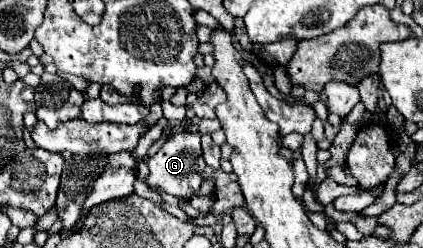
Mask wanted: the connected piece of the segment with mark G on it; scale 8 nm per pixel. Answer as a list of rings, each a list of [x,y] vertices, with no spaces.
[[[177,133],[167,139],[167,143],[149,157],[149,175],[145,177],[145,183],[153,189],[161,189],[169,195],[191,199],[199,191],[203,183],[203,171],[205,171],[205,161],[201,153],[201,133]]]

